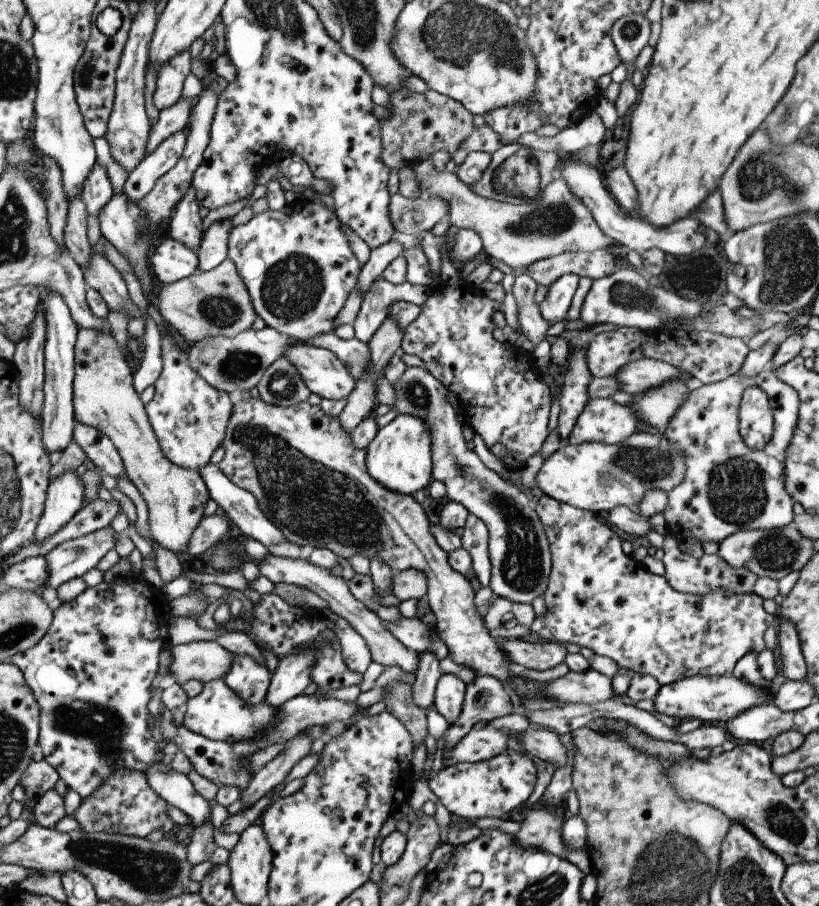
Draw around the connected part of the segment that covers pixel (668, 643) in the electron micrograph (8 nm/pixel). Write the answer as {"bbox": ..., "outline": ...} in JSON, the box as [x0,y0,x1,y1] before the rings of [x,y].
{"bbox":[530,495,776,685],"outline":[[[541,495],[538,502],[533,505],[537,518],[543,527],[548,549],[550,552],[550,573],[544,590],[543,600],[545,602],[545,613],[533,619],[530,628],[530,634],[537,634],[541,638],[554,640],[556,642],[570,642],[577,646],[589,648],[595,655],[601,655],[615,661],[615,664],[621,670],[633,670],[634,673],[651,675],[661,685],[672,684],[683,677],[692,677],[701,675],[704,677],[729,677],[732,674],[734,664],[746,652],[753,651],[760,653],[765,649],[763,644],[763,632],[769,625],[776,625],[776,615],[770,615],[761,607],[763,599],[755,593],[727,593],[722,588],[706,592],[702,595],[689,593],[680,593],[672,590],[670,584],[667,584],[663,575],[657,576],[651,574],[641,562],[636,561],[631,554],[625,555],[621,551],[621,539],[615,535],[609,526],[603,524],[596,514],[592,512],[575,508],[574,506],[559,503],[558,500],[547,495]]]}

